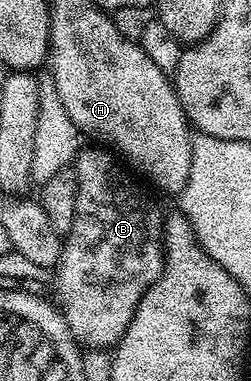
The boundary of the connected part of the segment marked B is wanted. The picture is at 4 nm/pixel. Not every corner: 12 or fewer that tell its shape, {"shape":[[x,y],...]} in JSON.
{"shape":[[80,148],[53,270],[80,346],[110,350],[161,275],[165,213]]}

